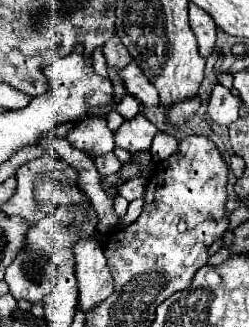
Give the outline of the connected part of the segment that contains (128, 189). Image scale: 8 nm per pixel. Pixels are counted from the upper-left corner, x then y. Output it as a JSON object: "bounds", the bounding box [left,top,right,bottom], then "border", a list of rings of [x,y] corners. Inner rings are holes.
{"bounds":[119,177,147,202],"border":[[[136,177],[125,182],[119,188],[119,195],[126,198],[129,202],[137,198],[142,198],[146,192],[147,180],[143,177]]]}

